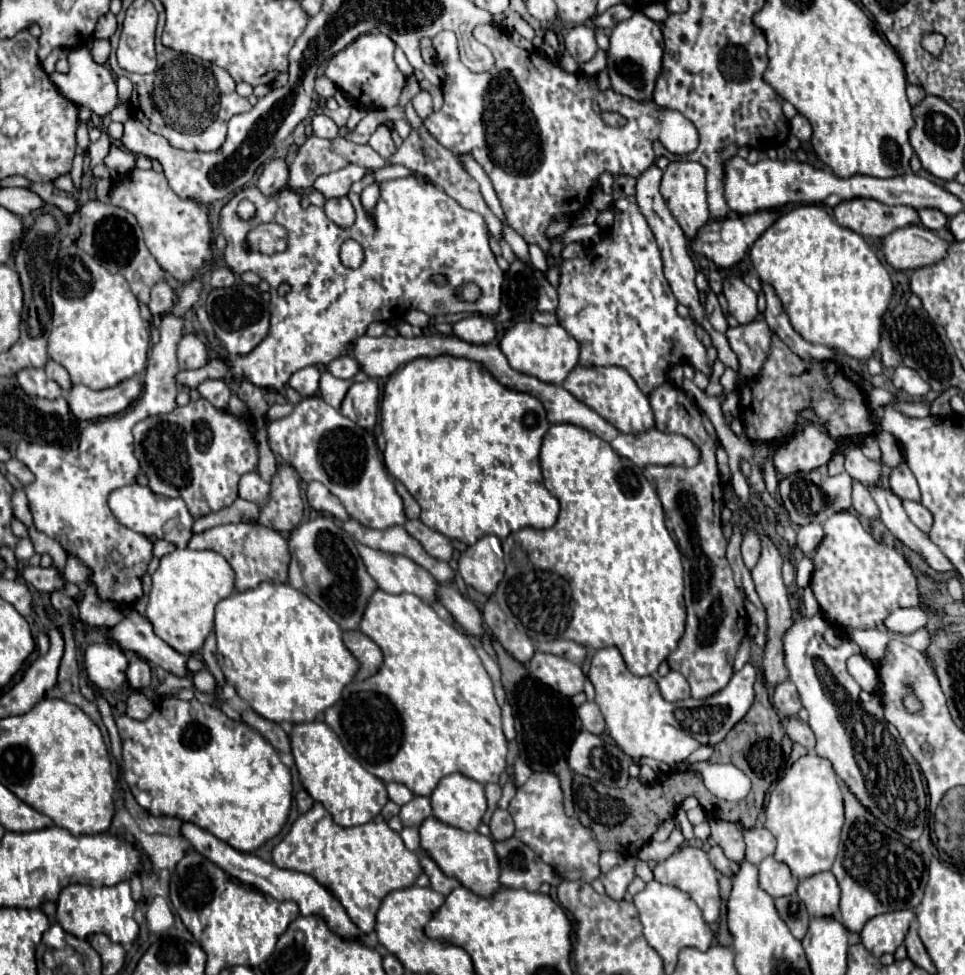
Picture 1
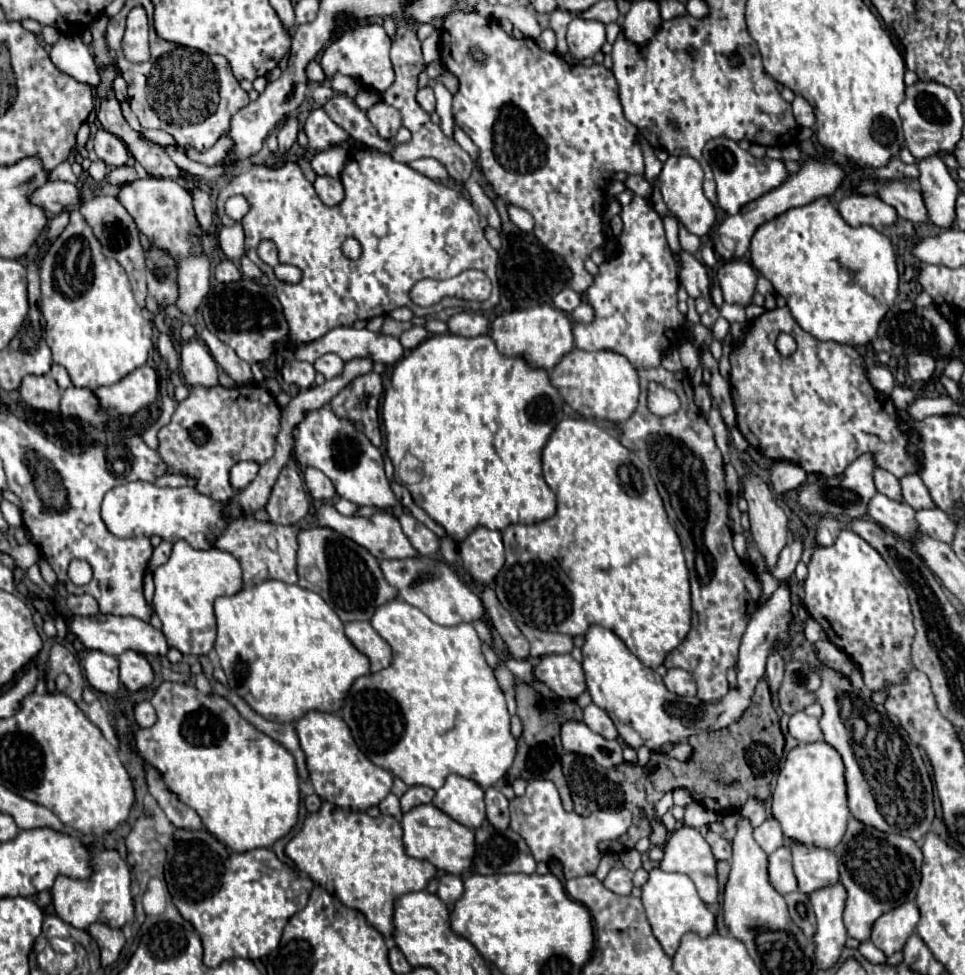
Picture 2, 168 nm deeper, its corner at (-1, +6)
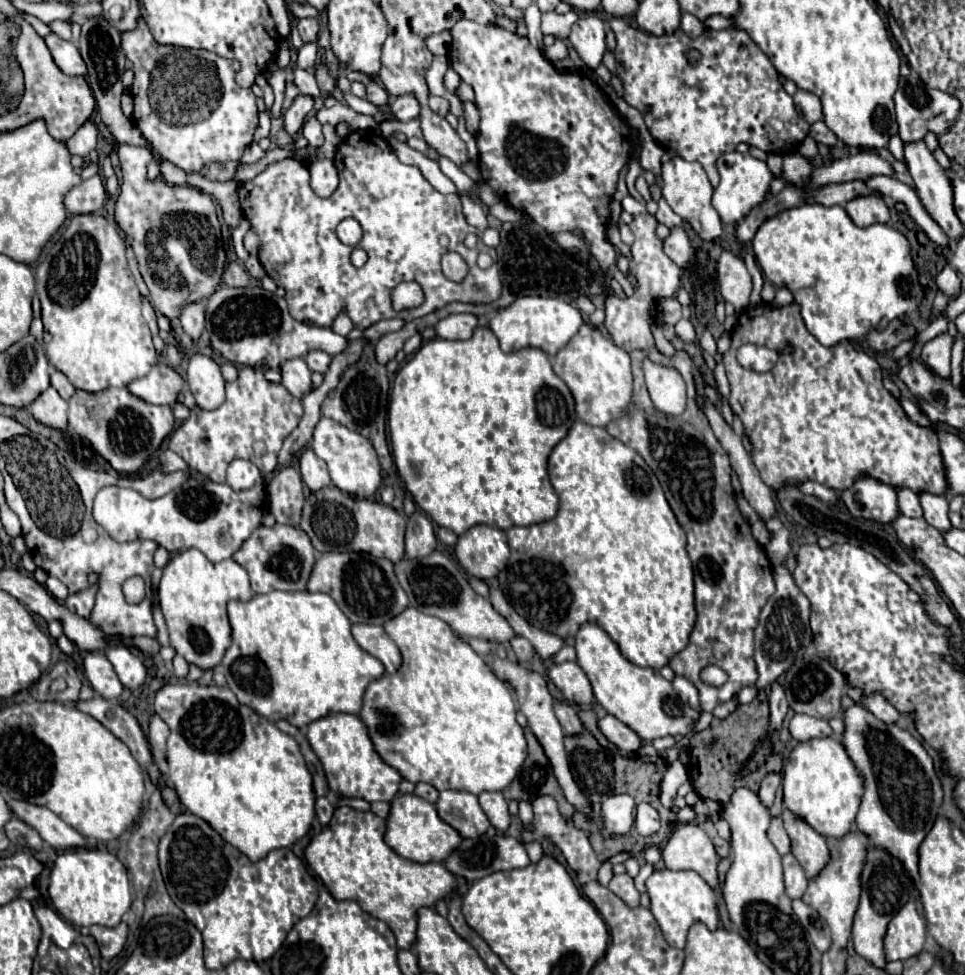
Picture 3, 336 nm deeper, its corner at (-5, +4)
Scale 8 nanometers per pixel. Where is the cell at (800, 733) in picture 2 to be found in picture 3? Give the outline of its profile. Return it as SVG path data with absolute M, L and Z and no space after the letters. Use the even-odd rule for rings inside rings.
M795 715L789 723L789 731L797 741L811 741L811 739L823 739L833 733L829 723L819 717L809 715Z

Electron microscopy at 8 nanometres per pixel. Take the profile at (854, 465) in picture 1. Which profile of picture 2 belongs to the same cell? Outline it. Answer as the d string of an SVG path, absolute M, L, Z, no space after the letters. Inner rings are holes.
M875 469L875 485L877 485L877 491L887 495L889 499L893 501L903 501L901 499L901 483L895 475L891 475L889 471L883 471L883 469Z

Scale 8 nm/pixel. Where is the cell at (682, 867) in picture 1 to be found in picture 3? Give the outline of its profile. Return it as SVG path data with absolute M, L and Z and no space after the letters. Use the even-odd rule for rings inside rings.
M683 823L675 827L673 835L667 839L663 847L663 861L665 867L671 871L691 869L711 887L717 889L717 863L719 857L711 839L705 835L701 825L697 823Z

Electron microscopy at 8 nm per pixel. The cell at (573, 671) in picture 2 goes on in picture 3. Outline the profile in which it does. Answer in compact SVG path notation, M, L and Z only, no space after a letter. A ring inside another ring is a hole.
M553 663L547 669L547 677L553 681L553 685L563 693L565 701L571 705L589 705L593 701L593 689L585 675L585 671L573 663Z

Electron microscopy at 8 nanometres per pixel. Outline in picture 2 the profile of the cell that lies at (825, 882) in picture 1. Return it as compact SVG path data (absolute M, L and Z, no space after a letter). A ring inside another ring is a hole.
M791 839L787 841L787 845L793 855L795 877L799 881L801 893L811 893L839 881L837 857L833 855L831 849L805 847L803 843Z

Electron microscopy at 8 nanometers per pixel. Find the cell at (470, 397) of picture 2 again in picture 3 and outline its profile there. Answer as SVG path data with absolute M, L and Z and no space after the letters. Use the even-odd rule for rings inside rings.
M477 327L475 335L467 341L447 341L447 339L425 341L423 347L409 361L405 361L401 365L401 369L397 371L397 377L395 377L391 403L389 403L388 431L397 473L404 482L407 491L413 495L415 503L439 527L447 527L447 529L455 531L457 535L461 535L461 533L465 533L467 529L471 529L473 525L479 525L479 523L485 523L489 527L497 527L497 529L507 531L513 525L527 527L527 525L535 525L535 523L541 523L541 521L549 521L557 515L559 499L557 499L557 493L555 493L553 485L549 483L547 457L549 457L551 449L567 435L573 421L575 421L573 395L567 393L567 385L553 373L551 361L541 349L527 347L527 349L521 349L521 351L515 351L515 353L503 353L499 349L499 341L493 335L493 331L487 329L487 327Z

